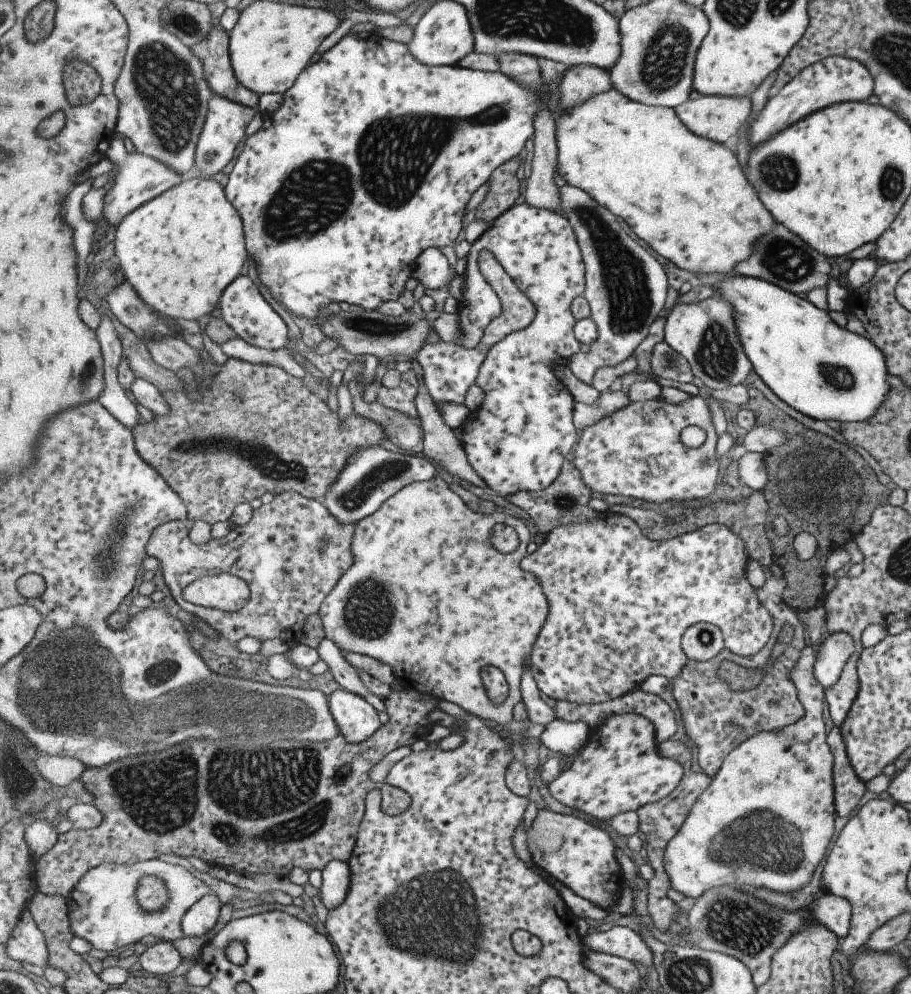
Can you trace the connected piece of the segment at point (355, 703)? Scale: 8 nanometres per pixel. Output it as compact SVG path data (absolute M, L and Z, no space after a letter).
M337 689L329 697L329 704L347 742L357 745L368 741L382 727L379 711L359 693Z

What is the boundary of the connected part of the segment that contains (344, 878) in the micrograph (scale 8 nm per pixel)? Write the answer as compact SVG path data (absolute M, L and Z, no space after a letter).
M331 861L322 872L324 883L320 888L320 898L327 910L340 907L350 891L352 870L349 863Z

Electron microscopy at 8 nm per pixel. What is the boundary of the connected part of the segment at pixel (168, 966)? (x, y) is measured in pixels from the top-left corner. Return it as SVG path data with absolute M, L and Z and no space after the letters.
M160 941L150 946L139 956L139 962L146 972L155 976L169 976L184 962L181 951L171 941Z

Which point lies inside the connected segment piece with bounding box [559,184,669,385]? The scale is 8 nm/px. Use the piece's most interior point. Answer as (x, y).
(626, 287)

